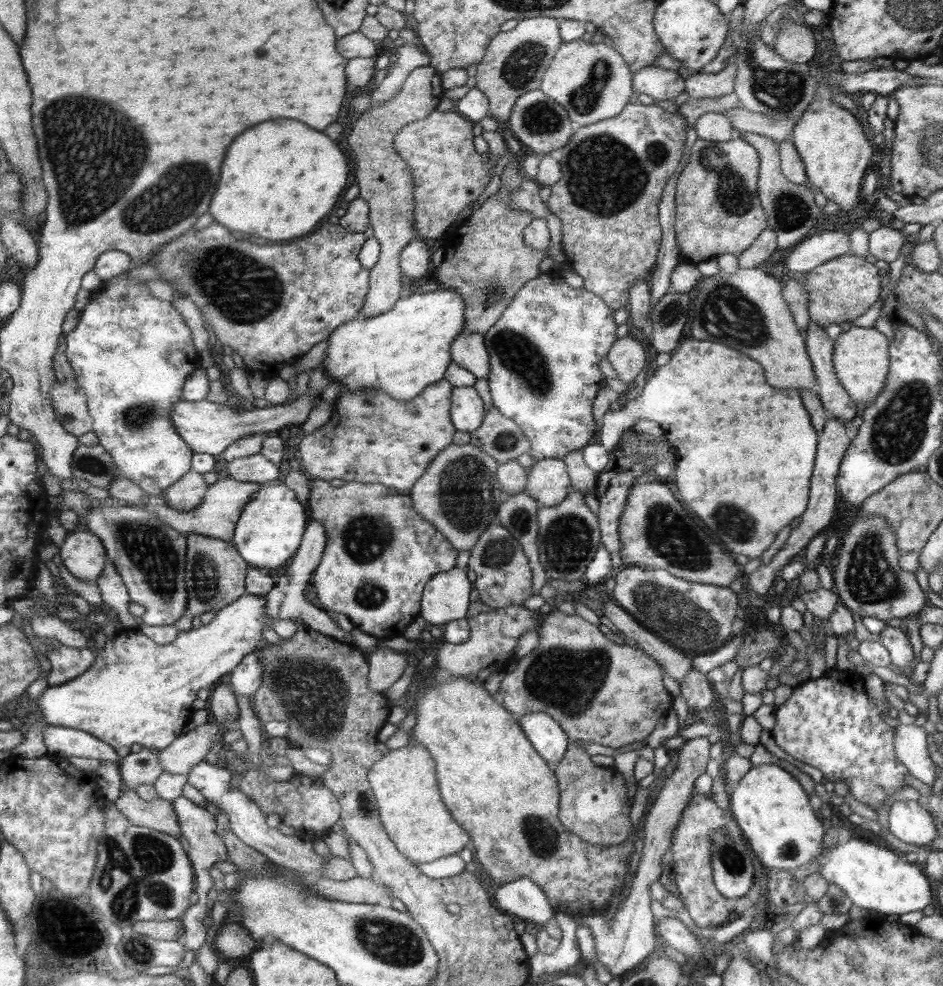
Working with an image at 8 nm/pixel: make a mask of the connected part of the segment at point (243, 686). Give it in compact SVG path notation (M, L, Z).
M256 652L248 653L230 673L228 686L236 697L252 698L262 682L262 666L258 664Z

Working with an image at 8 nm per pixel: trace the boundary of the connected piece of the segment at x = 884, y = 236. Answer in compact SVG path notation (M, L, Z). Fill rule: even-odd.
M885 222L881 226L872 225L869 227L868 252L878 261L892 263L897 260L900 248L904 246L905 237L901 230L892 229Z

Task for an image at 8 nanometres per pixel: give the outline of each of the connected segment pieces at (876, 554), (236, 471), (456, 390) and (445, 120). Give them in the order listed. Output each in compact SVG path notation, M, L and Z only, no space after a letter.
M872 513L856 517L838 554L838 566L834 572L833 590L840 602L861 618L872 616L889 623L918 615L926 604L926 594L922 591L916 575L900 567L897 537L890 529L886 517Z
M262 454L247 456L246 458L234 458L228 462L226 472L230 478L240 482L270 484L277 482L280 472L279 465L274 464Z
M473 386L452 387L449 414L456 430L474 432L482 423L485 412L483 401Z
M456 110L433 111L428 118L416 120L406 124L404 128L398 130L394 138L394 147L400 153L400 157L412 167L412 177L414 177L414 219L416 219L417 234L421 239L443 238L448 227L458 218L461 210L472 204L485 190L490 178L494 176L496 160L489 152L487 159L481 158L474 146L474 133L472 128L474 122L466 119Z

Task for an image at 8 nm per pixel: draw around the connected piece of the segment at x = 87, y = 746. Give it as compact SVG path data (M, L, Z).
M47 725L43 742L49 756L68 759L70 756L120 762L114 750L92 734L58 725Z

